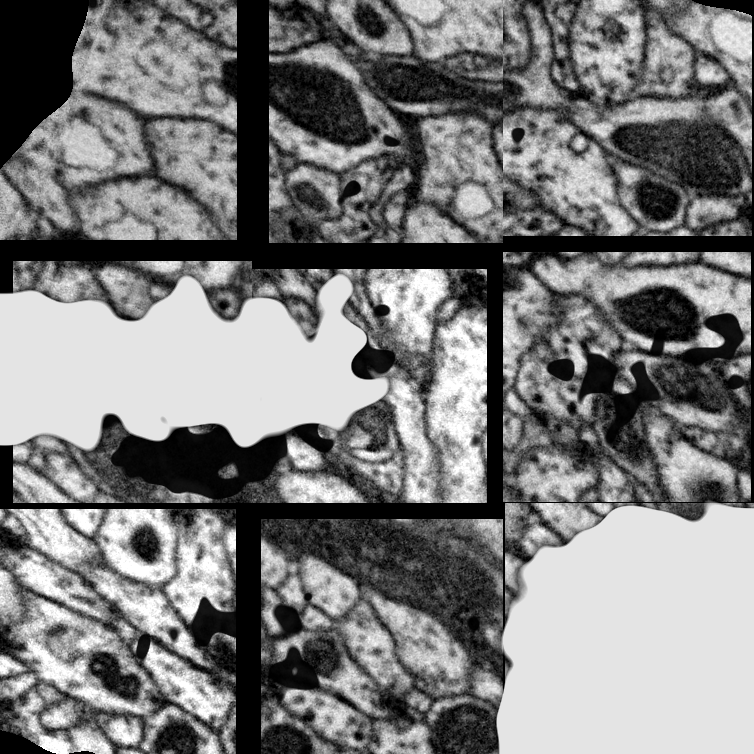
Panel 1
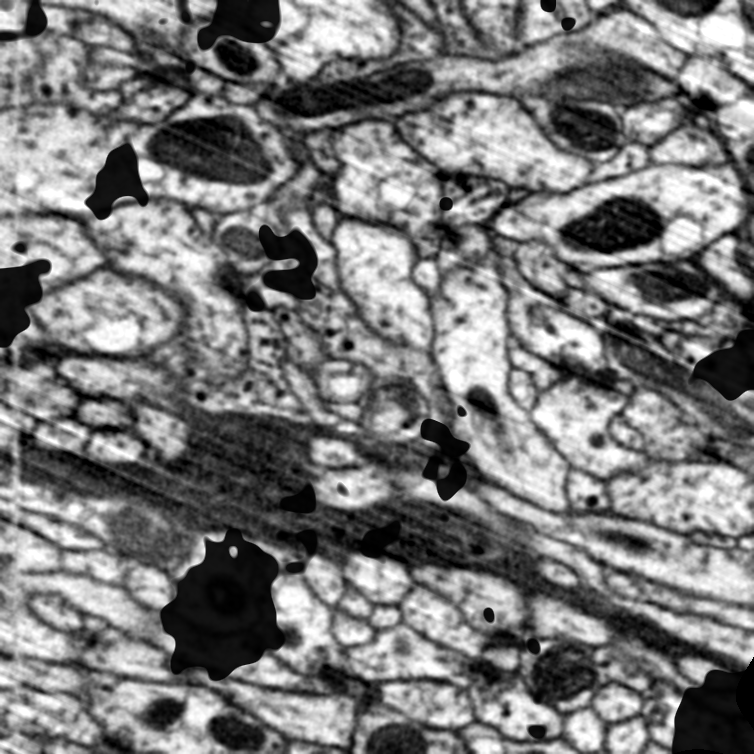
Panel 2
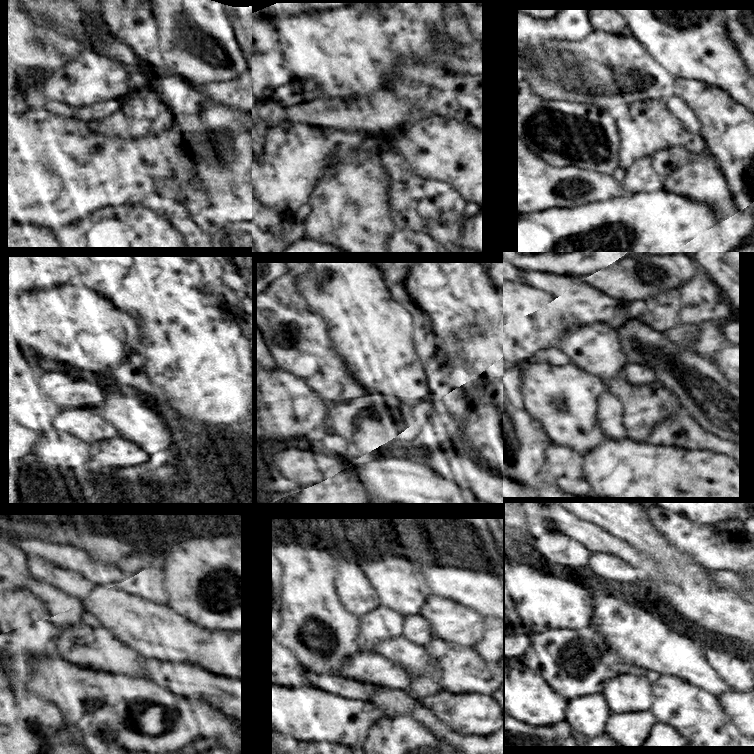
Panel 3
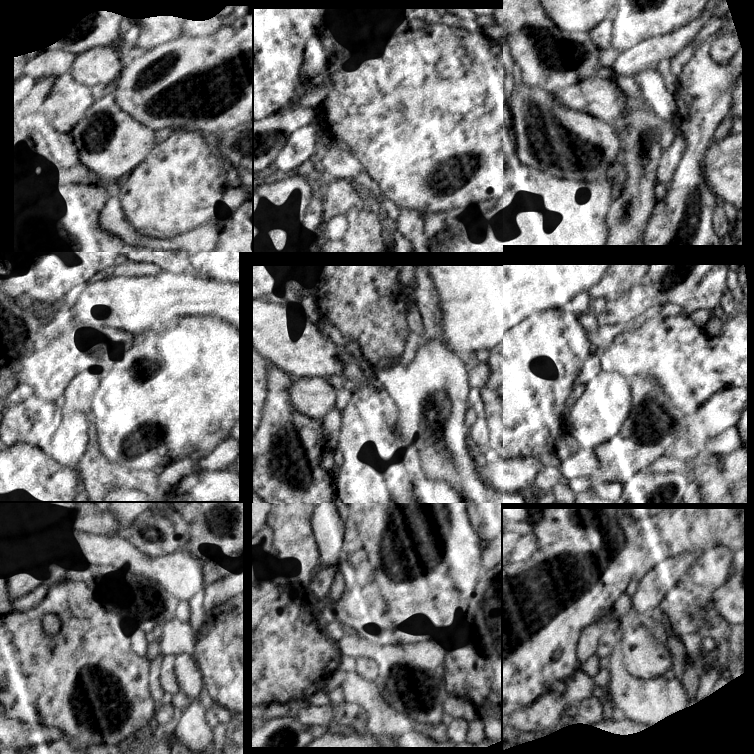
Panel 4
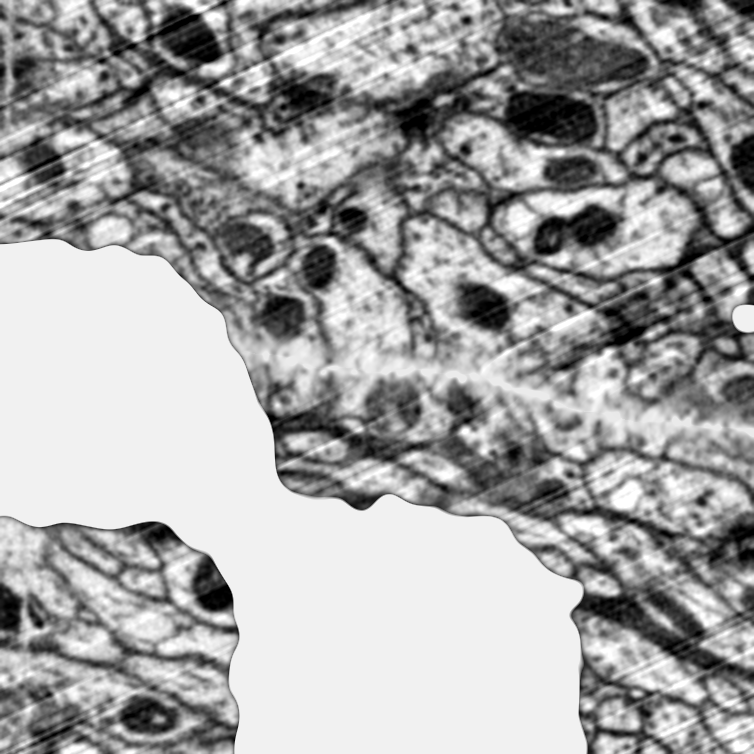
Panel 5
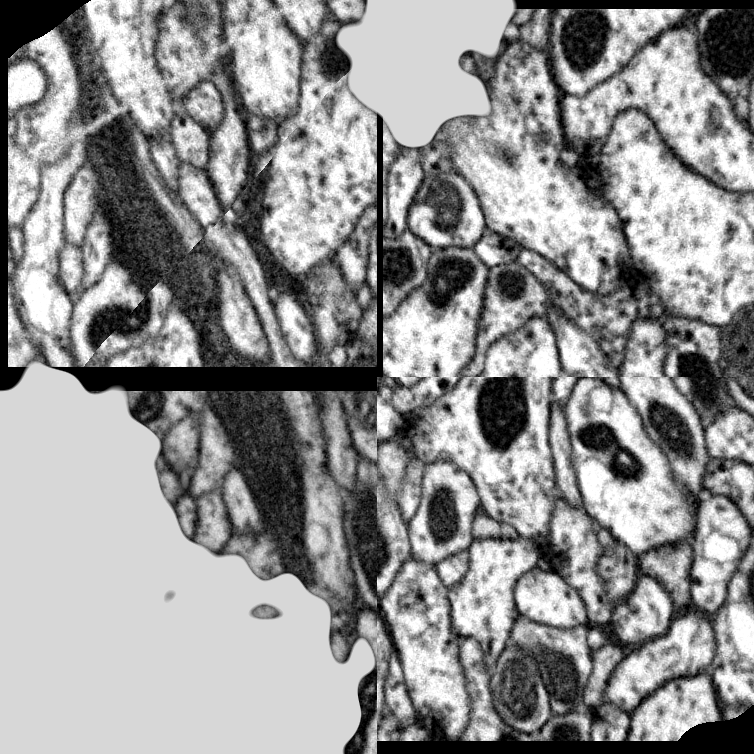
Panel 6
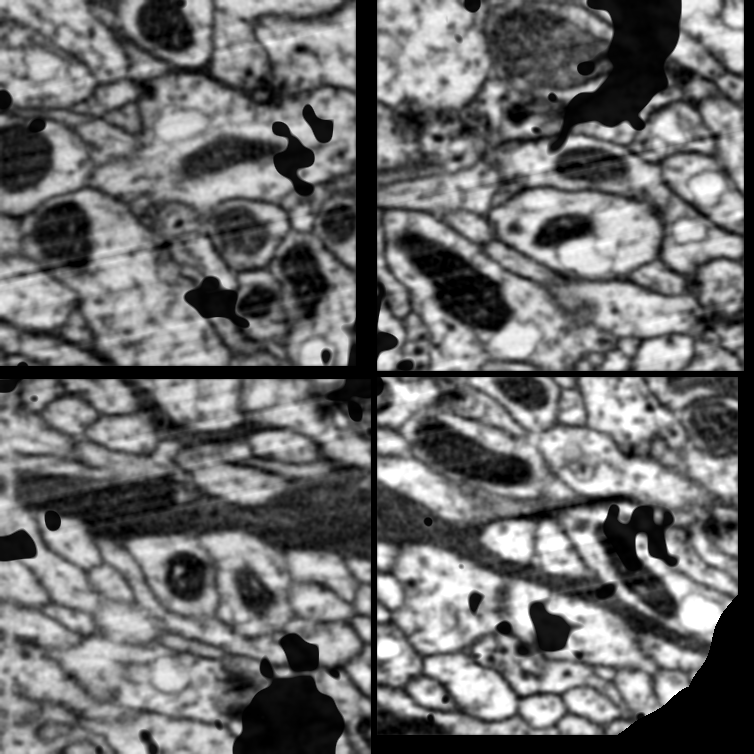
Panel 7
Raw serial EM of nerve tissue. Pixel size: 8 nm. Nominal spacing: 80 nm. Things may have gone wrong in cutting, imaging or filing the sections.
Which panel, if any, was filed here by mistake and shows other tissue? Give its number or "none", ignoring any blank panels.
4

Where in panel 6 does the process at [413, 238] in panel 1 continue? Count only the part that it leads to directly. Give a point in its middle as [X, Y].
[421, 351]

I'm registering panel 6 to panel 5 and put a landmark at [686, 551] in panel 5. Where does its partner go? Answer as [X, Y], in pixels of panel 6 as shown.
[394, 701]

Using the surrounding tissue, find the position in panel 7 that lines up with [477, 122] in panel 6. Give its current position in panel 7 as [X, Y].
[184, 159]

